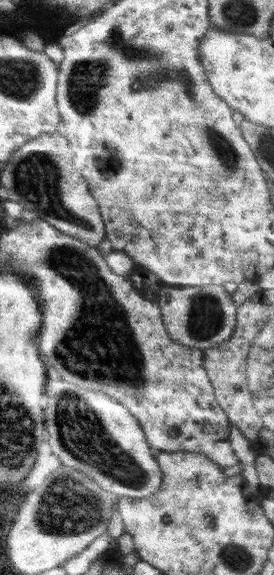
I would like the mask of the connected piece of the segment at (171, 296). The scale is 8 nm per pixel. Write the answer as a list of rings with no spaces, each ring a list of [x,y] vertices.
[[[164,284],[156,303],[169,338],[201,352],[229,340],[236,327],[237,306],[221,285],[181,288]]]

